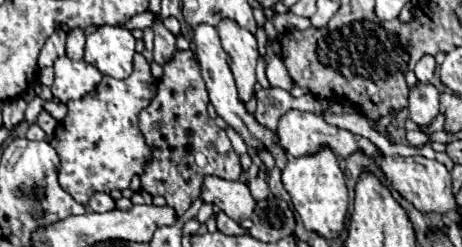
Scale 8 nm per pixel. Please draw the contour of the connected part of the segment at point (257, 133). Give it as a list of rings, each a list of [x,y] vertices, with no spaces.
[[[198,25],[194,29],[194,45],[196,45],[196,55],[198,55],[198,61],[202,67],[202,77],[206,81],[206,89],[210,95],[210,103],[214,105],[216,113],[244,139],[244,143],[250,149],[270,149],[272,145],[278,145],[278,135],[274,131],[270,131],[268,127],[260,125],[256,121],[256,117],[246,111],[244,101],[240,101],[238,91],[236,91],[236,83],[234,83],[234,75],[232,75],[228,61],[226,61],[226,51],[220,45],[218,31],[212,25]]]

